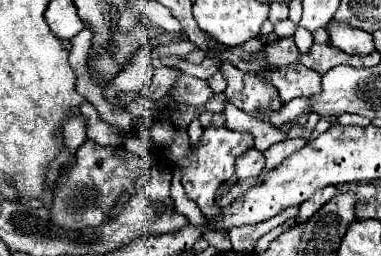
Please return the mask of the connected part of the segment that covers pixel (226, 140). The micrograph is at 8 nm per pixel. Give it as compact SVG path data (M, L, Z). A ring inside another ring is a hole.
M219 114L213 116L211 126L203 132L199 146L193 152L191 152L191 146L189 146L188 133L185 130L177 132L177 138L169 146L171 160L173 160L173 166L183 168L181 184L185 188L185 194L201 208L205 218L219 216L219 206L215 204L217 188L221 186L223 180L229 180L233 176L233 172L235 172L235 158L241 156L249 148L253 148L253 136L247 134L247 132L245 134L243 132L233 132L227 126L219 126Z

